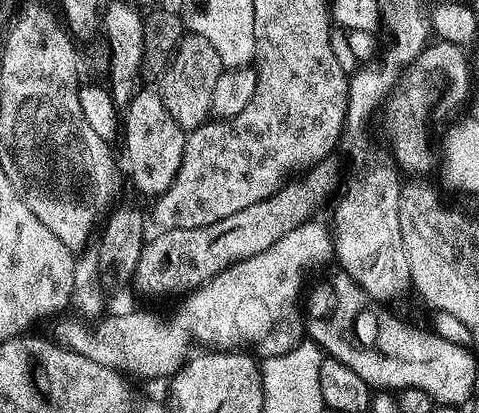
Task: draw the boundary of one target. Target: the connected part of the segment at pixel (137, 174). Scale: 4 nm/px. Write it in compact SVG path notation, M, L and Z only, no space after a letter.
M142 89L139 91L135 99L124 109L124 134L120 139L120 144L122 143L120 159L124 164L125 178L127 175L131 185L142 195L157 197L164 194L168 185L172 185L172 181L176 181L176 173L180 173L180 161L184 157L186 137L187 132L183 131L180 125L176 125L176 121L168 113L168 109L164 109L164 103L157 90Z

